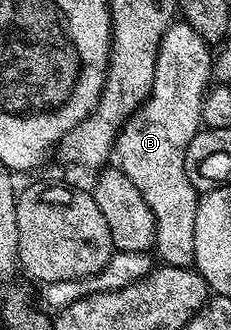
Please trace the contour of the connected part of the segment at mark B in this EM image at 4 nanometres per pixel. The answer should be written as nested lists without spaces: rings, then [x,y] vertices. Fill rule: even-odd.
[[[173,22],[168,27],[166,34],[160,43],[158,50],[158,62],[154,68],[154,82],[152,83],[152,92],[144,100],[144,105],[132,115],[132,117],[124,123],[124,127],[120,130],[120,135],[116,138],[115,155],[118,157],[118,167],[126,174],[126,178],[130,178],[130,182],[134,182],[134,186],[142,194],[142,198],[146,202],[146,206],[150,206],[150,210],[154,214],[154,222],[156,223],[156,247],[155,255],[161,256],[161,261],[170,266],[178,266],[179,268],[190,268],[196,263],[194,258],[194,218],[196,217],[196,206],[198,203],[198,193],[195,186],[190,182],[190,178],[186,178],[186,150],[190,146],[190,142],[194,138],[194,134],[199,132],[202,125],[200,123],[200,111],[202,110],[202,102],[204,95],[208,93],[210,85],[213,83],[213,49],[198,34],[198,30],[194,30],[194,26],[183,22]]]

